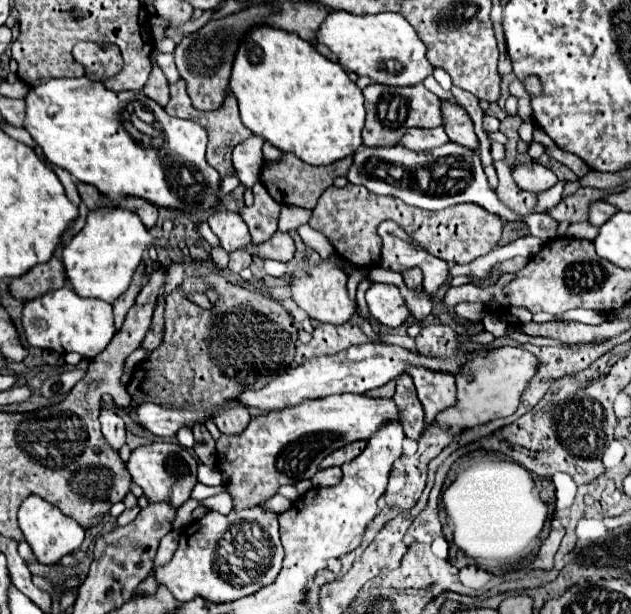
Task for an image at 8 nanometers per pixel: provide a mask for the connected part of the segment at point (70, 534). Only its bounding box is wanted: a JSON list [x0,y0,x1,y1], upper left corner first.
[17,496,85,564]

